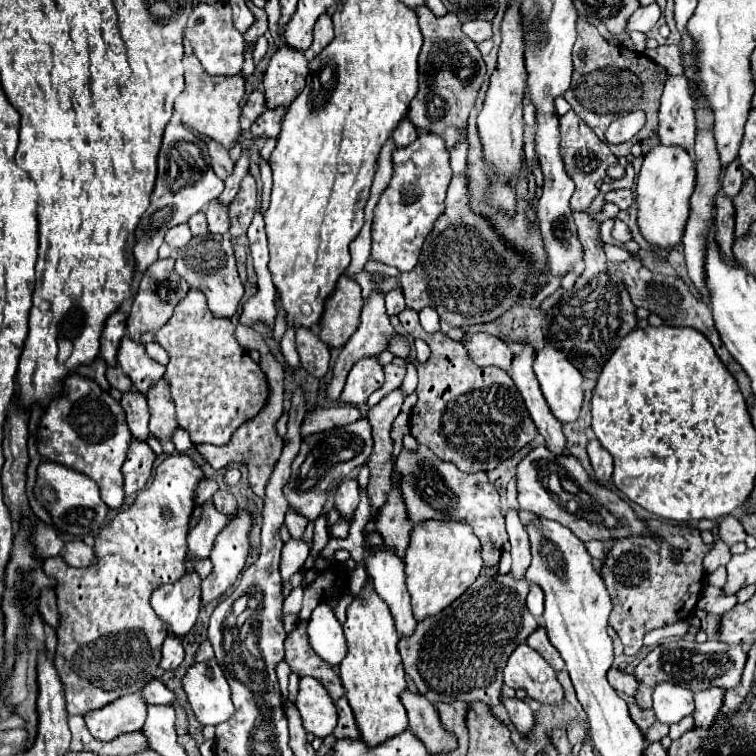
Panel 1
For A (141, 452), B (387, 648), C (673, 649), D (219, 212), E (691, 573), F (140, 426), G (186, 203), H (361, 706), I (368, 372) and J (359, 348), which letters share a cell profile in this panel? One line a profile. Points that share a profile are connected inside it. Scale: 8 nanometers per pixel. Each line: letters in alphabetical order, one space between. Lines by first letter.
A
B H
C
D
E
F
G
I
J

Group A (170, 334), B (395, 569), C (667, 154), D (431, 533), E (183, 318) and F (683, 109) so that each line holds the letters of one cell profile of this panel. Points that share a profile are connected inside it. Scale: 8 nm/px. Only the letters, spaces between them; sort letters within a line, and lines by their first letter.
A E
B
C
D
F

